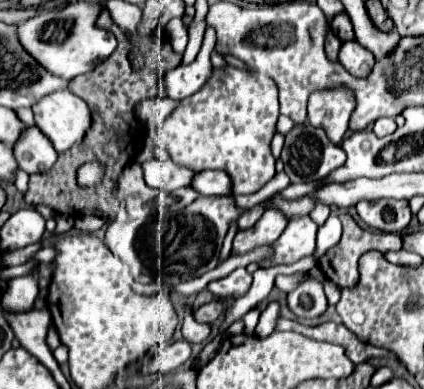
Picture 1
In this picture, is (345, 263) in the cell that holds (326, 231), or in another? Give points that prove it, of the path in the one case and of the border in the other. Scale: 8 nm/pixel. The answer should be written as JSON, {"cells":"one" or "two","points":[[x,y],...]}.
{"cells":"two","points":[[326,253],[327,249],[330,249],[331,247],[333,247],[333,245],[336,245],[340,241],[342,235],[342,225],[339,219],[338,212]]}

